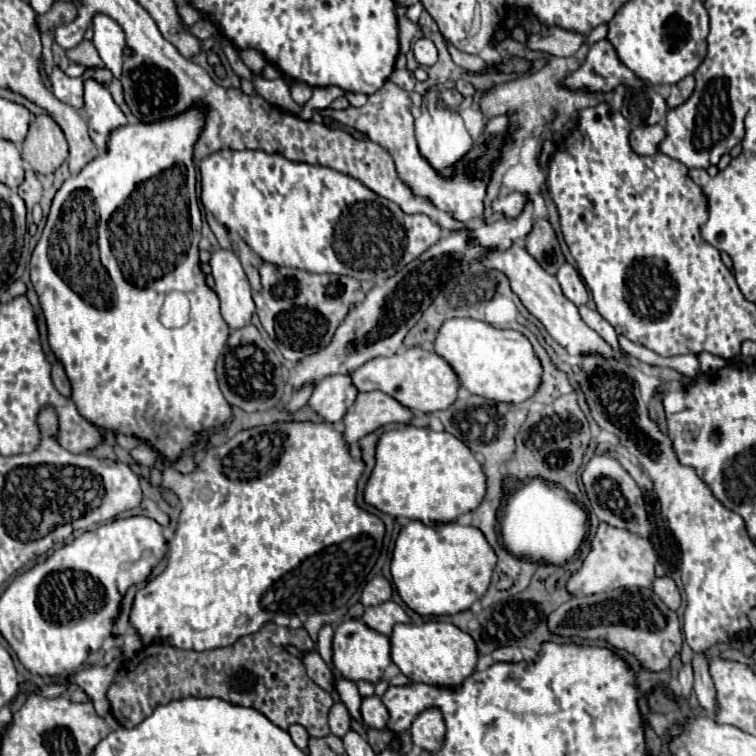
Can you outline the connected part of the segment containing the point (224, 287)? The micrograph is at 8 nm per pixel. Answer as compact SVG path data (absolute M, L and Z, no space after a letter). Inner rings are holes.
M216 249L216 251L212 251L210 267L212 267L214 283L216 283L214 291L216 291L218 299L220 299L220 313L224 317L224 321L228 323L230 329L240 329L240 327L248 325L256 307L254 307L254 301L252 301L250 283L246 279L246 273L244 273L238 257L230 249Z

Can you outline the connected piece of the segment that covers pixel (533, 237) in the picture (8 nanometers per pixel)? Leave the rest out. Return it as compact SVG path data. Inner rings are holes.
M536 219L534 229L528 233L526 249L544 267L544 271L550 275L556 275L556 271L566 261L562 255L556 231L548 223L548 219Z

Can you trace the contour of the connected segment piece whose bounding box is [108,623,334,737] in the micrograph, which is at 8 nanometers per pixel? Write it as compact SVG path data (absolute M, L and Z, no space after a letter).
M268 623L256 635L246 635L232 647L222 647L220 651L198 653L180 651L172 645L148 645L120 665L108 689L110 713L122 727L136 727L156 705L184 697L218 697L232 705L260 711L284 731L298 723L310 737L326 737L330 735L328 711L334 705L334 697L306 675L302 659L288 651L290 645L300 651L314 651L306 629L280 627L276 623Z

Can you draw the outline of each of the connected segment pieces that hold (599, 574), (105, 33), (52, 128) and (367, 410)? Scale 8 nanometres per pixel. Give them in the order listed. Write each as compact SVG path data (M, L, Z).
M600 523L598 531L590 543L590 553L582 561L582 565L570 575L566 583L566 591L576 595L596 595L614 591L620 587L650 587L656 579L654 565L656 565L656 553L648 539L640 537L638 533L632 533L628 529L618 529L608 523Z
M96 15L92 19L92 31L94 31L94 47L98 49L104 65L112 71L112 75L118 79L122 71L122 59L124 59L124 31L118 23L112 23L106 15Z
M38 115L30 123L30 131L22 147L22 157L38 175L54 173L62 163L68 161L66 137L50 115Z
M382 391L358 393L354 405L342 417L342 437L348 445L388 423L408 423L412 413Z

